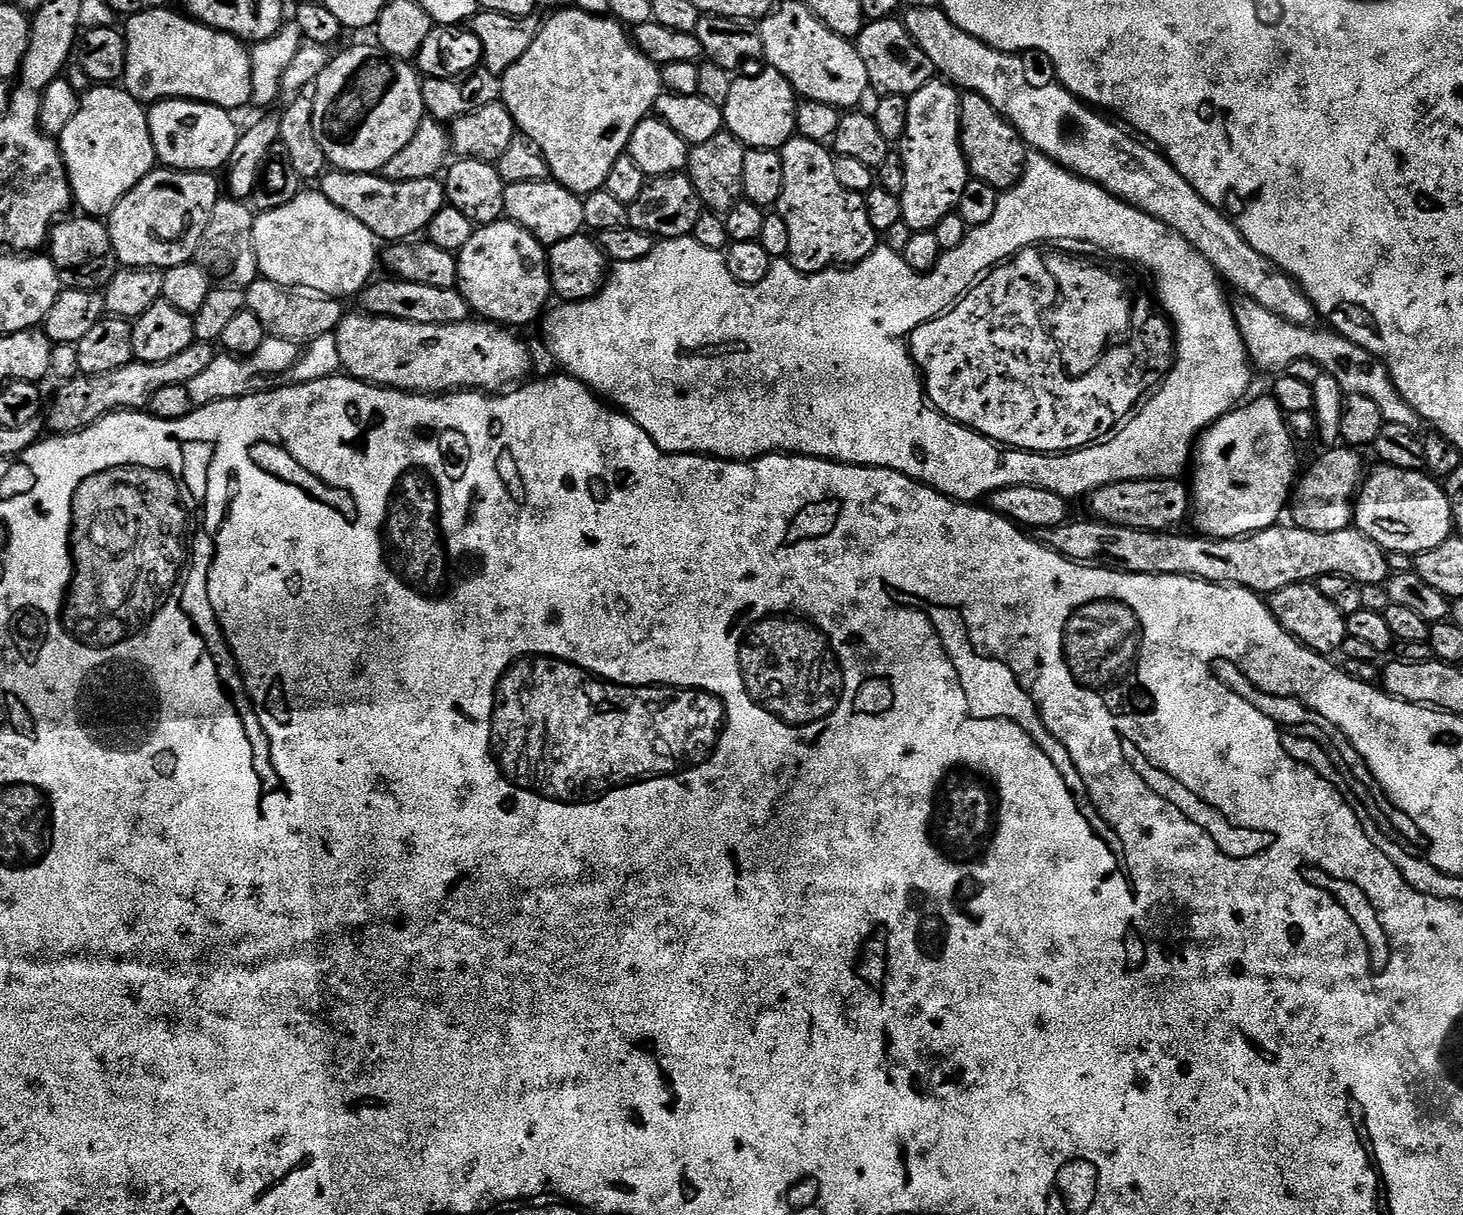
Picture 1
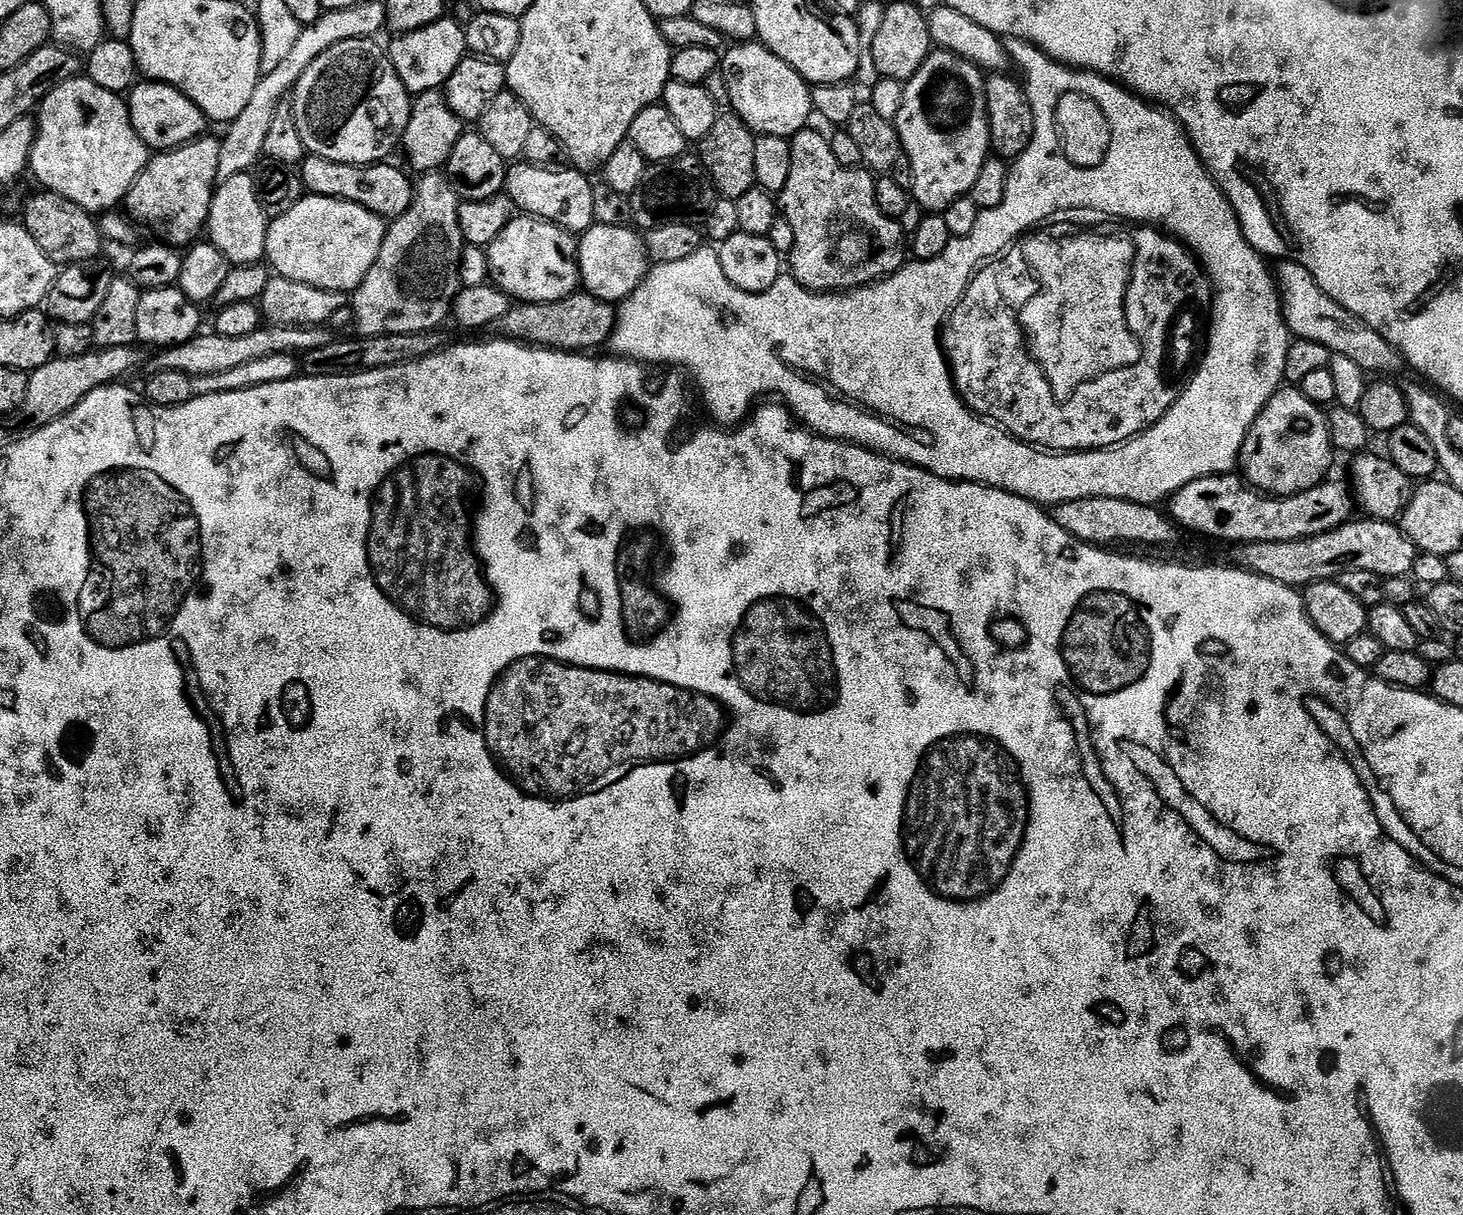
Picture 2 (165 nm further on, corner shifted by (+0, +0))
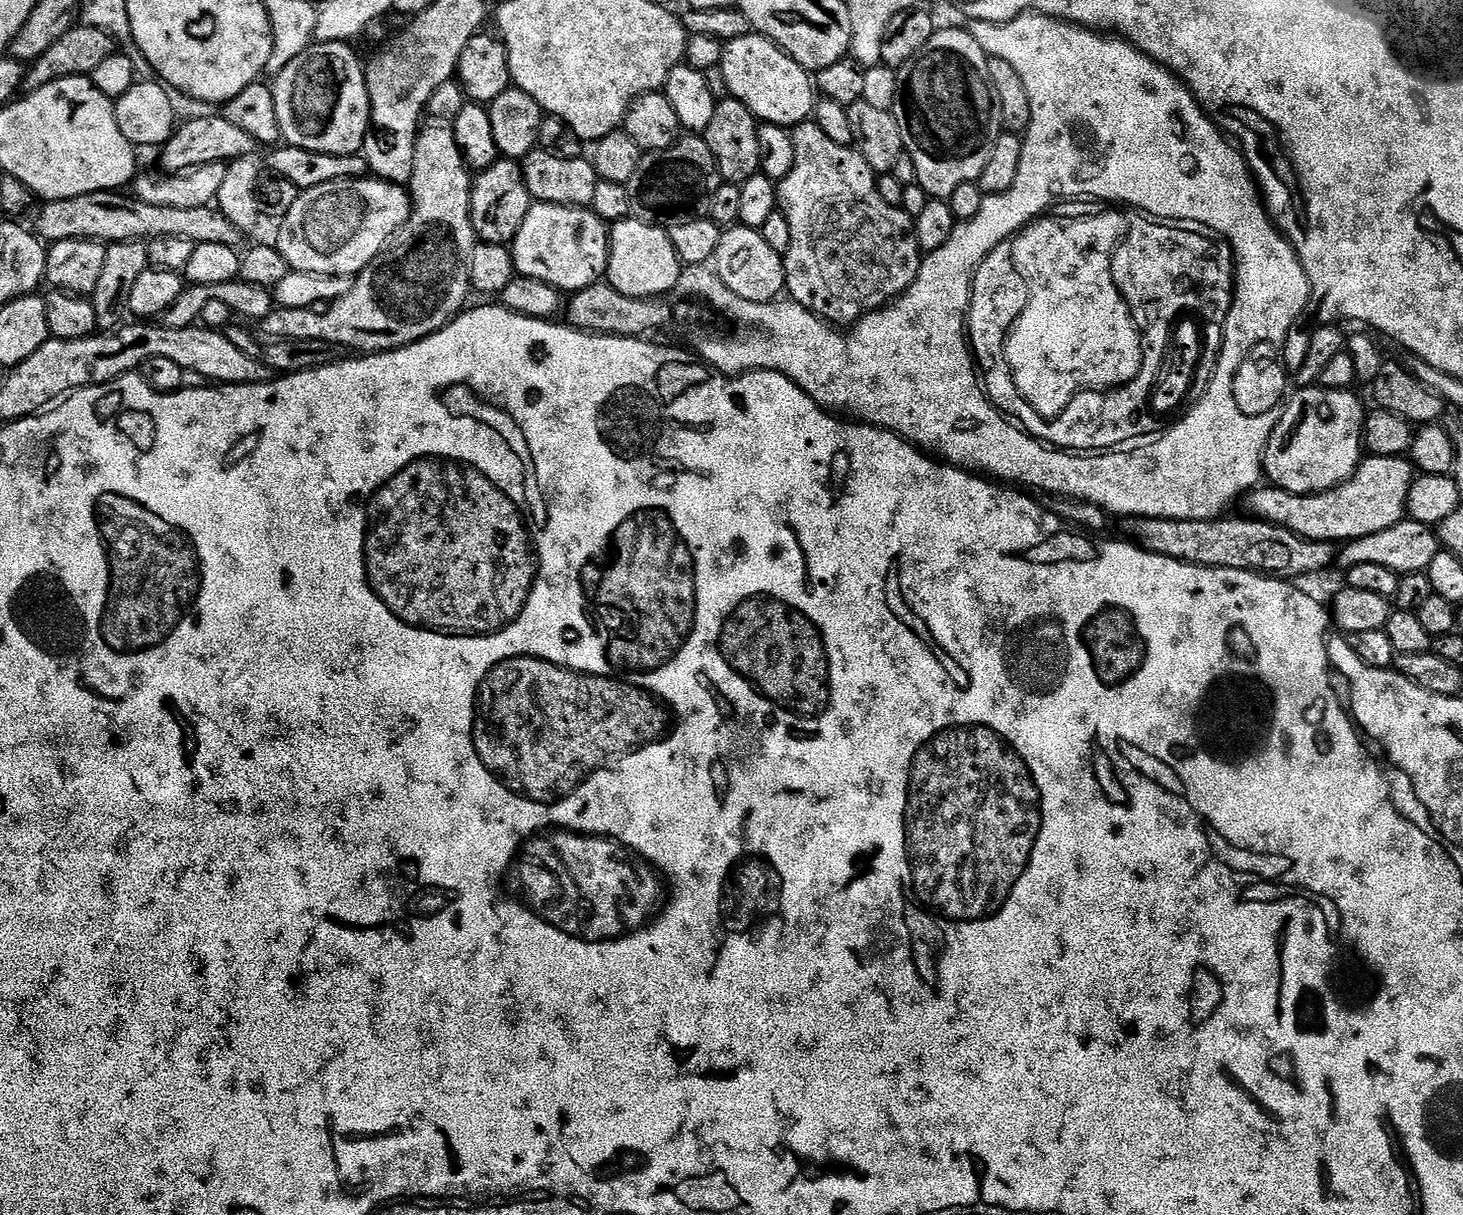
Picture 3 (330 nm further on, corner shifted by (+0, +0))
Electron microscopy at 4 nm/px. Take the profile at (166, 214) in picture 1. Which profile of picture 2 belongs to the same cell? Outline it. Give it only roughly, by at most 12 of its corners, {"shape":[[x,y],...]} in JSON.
{"shape":[[220,140],[153,155],[126,212],[173,246],[201,239]]}

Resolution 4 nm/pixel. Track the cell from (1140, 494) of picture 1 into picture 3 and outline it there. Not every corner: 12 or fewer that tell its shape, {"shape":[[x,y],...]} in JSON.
{"shape":[[1365,455],[1325,492],[1257,486],[1253,520],[1333,544],[1405,519],[1414,469]]}

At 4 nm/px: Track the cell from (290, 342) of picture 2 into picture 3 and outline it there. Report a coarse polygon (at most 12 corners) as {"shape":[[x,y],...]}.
{"shape":[[421,127],[412,213],[326,314],[273,307],[274,340],[393,352],[470,296],[468,163]]}

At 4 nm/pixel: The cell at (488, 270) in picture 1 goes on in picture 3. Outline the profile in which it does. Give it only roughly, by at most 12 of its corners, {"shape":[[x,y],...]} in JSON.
{"shape":[[536,202],[510,245],[519,275],[564,294],[605,279],[609,225]]}

